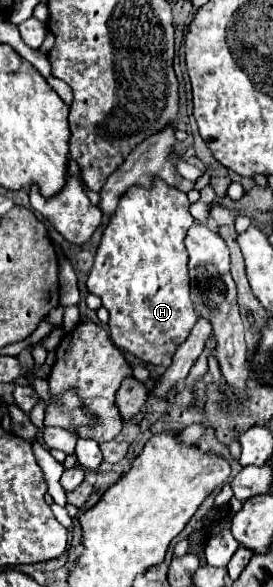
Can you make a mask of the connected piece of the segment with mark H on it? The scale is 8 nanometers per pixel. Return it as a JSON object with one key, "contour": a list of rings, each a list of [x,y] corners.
{"contour":[[[157,182],[153,190],[133,188],[129,190],[117,210],[107,224],[99,250],[95,254],[95,264],[91,268],[87,288],[91,294],[103,300],[103,306],[109,310],[109,334],[117,348],[133,354],[141,362],[149,362],[155,366],[169,366],[173,352],[187,338],[193,322],[197,322],[197,314],[193,302],[189,298],[189,276],[187,276],[187,250],[185,250],[185,234],[193,224],[193,216],[189,214],[189,198],[181,190],[173,190],[165,186],[165,182]]]}

